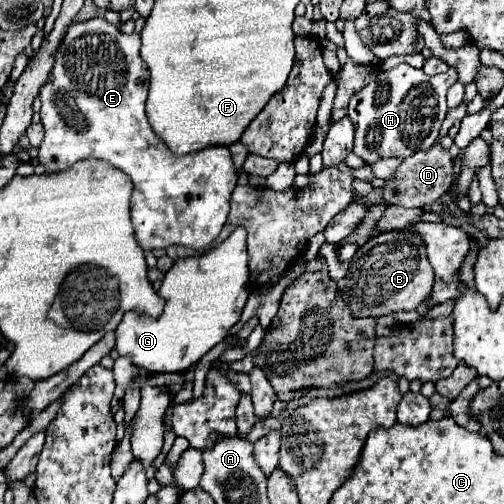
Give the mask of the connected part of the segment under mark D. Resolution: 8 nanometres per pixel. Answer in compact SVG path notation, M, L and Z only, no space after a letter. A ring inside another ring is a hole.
M433 145L427 151L415 153L411 159L405 159L395 171L393 179L385 181L383 185L383 201L389 205L403 205L403 207L425 207L437 201L453 181L453 157L449 151L443 151L441 145Z

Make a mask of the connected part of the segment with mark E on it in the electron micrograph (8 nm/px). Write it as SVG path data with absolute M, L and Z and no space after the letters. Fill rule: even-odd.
M103 17L69 25L53 55L55 61L47 83L39 91L41 123L45 127L45 139L39 145L39 163L45 167L45 173L59 173L73 167L77 161L89 159L99 159L121 169L133 181L131 223L143 251L167 249L169 245L205 249L221 233L229 211L231 191L237 183L231 153L225 145L209 145L205 147L205 153L187 153L179 157L149 129L145 117L149 71L139 57L139 47L141 37L137 33L121 33Z

